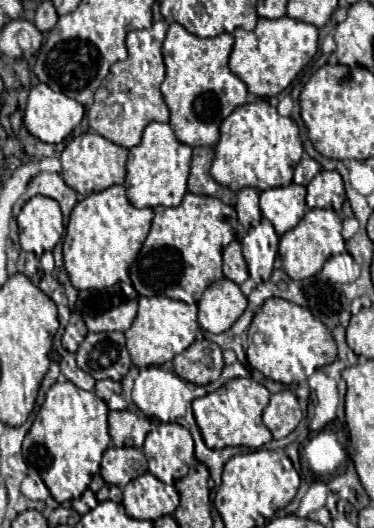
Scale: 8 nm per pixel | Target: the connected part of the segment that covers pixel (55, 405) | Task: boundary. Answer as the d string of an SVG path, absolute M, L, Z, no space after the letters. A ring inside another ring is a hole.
M64 380L56 382L22 444L22 456L30 468L34 468L56 502L80 498L90 486L92 476L100 470L102 454L110 446L108 431L109 409L94 392L86 392L76 384Z

